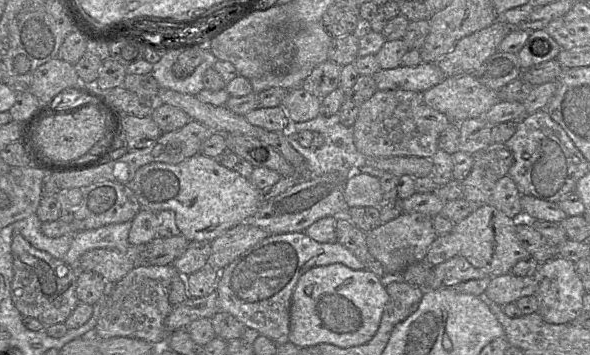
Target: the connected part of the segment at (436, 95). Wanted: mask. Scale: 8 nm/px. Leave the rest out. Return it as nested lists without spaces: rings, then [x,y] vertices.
[[[472,74],[445,77],[423,92],[426,105],[445,114],[452,123],[484,117],[498,101],[497,91],[481,84]]]

